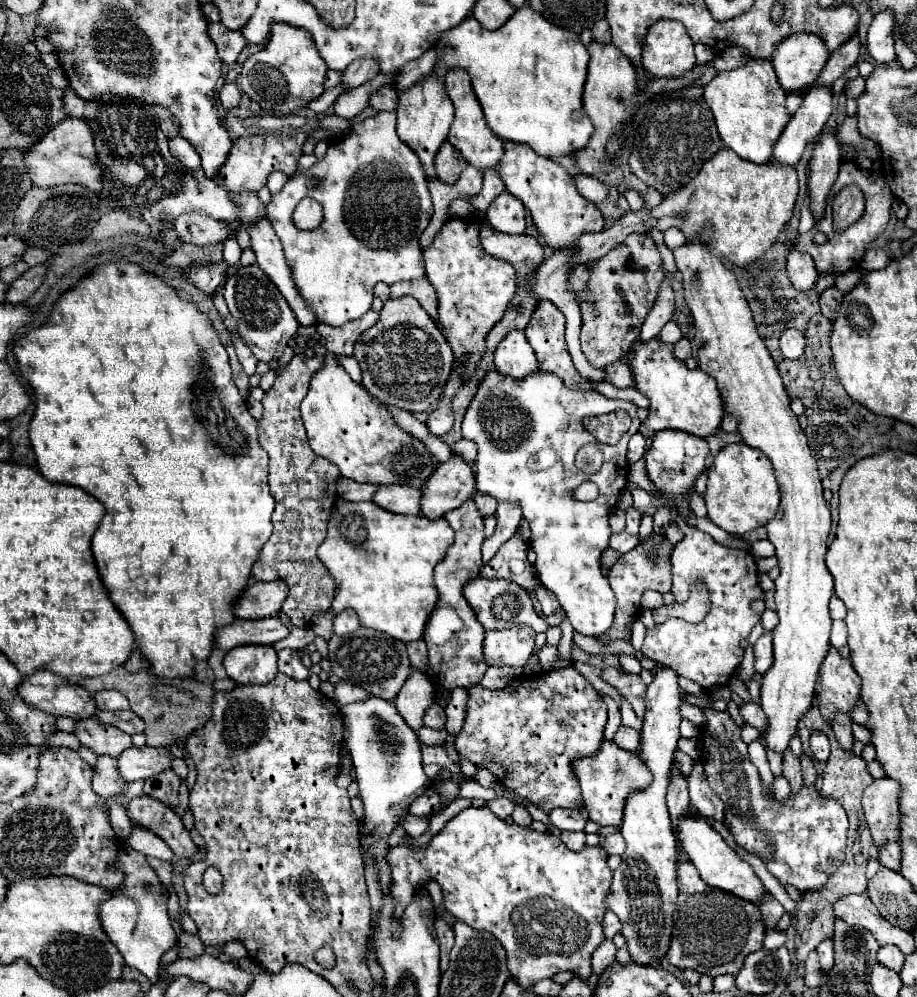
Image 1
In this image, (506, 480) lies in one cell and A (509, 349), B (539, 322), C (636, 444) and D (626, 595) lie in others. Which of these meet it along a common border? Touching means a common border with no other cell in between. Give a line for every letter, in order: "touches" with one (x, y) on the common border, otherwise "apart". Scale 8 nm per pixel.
A: touches (515, 378)
B: touches (563, 381)
C: touches (627, 446)
D: touches (616, 606)

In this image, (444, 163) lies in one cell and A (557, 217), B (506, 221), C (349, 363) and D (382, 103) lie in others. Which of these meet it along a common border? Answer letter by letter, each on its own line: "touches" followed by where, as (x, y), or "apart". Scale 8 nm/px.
A: apart
B: apart
C: apart
D: apart

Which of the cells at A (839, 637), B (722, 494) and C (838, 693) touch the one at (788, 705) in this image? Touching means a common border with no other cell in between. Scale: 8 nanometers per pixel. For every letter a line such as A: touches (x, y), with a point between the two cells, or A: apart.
A: touches (830, 634)
B: touches (773, 475)
C: touches (818, 673)

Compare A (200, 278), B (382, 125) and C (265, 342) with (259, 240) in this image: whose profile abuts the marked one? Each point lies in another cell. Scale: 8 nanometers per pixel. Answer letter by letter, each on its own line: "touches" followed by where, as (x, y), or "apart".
A: apart
B: touches (290, 270)
C: touches (279, 291)

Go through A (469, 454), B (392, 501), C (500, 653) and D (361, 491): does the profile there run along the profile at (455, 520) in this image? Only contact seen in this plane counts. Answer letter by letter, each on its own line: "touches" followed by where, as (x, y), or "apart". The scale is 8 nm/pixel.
A: apart
B: apart
C: touches (482, 650)
D: apart

